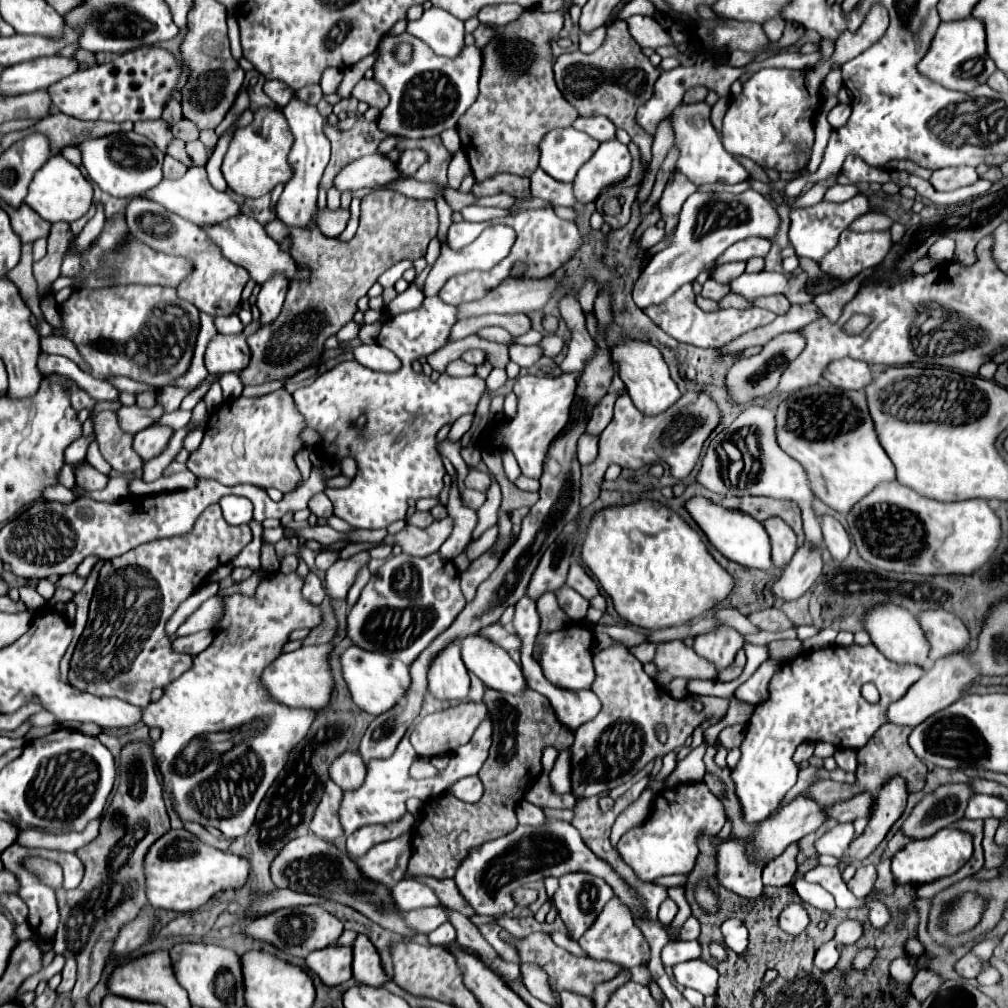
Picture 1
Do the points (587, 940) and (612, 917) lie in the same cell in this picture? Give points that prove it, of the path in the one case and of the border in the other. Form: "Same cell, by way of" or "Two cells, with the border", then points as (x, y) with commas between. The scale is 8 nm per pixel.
Same cell, by way of (601, 926)

